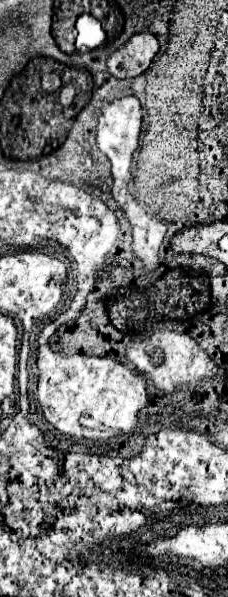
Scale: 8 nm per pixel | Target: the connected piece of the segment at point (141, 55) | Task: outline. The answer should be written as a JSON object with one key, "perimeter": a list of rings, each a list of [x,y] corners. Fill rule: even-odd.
{"perimeter":[[[149,30],[133,34],[119,50],[107,58],[107,72],[119,80],[141,76],[149,68],[157,50],[159,42]]]}

